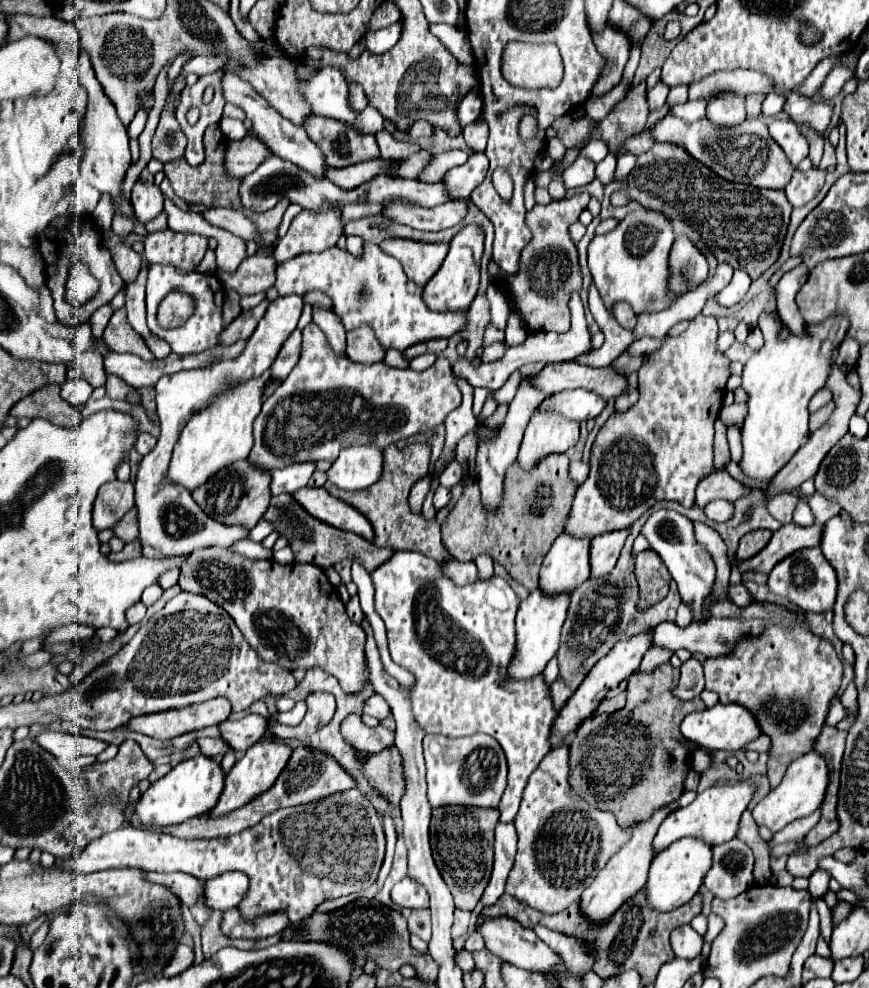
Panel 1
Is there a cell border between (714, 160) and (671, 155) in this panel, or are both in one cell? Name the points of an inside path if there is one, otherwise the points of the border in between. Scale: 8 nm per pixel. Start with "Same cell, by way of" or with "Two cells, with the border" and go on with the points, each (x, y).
Two cells, with the border (654, 143), (671, 143), (683, 147), (691, 155), (691, 158), (694, 158), (697, 162), (702, 162), (709, 170), (718, 174), (727, 182), (746, 184)

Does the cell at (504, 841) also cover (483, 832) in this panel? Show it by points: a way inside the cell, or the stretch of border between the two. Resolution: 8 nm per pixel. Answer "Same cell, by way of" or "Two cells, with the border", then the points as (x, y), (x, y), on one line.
Two cells, with the border (480, 901), (481, 896), (485, 891), (485, 888), (488, 886), (492, 874), (492, 867), (494, 866), (494, 831), (496, 825), (499, 822)

